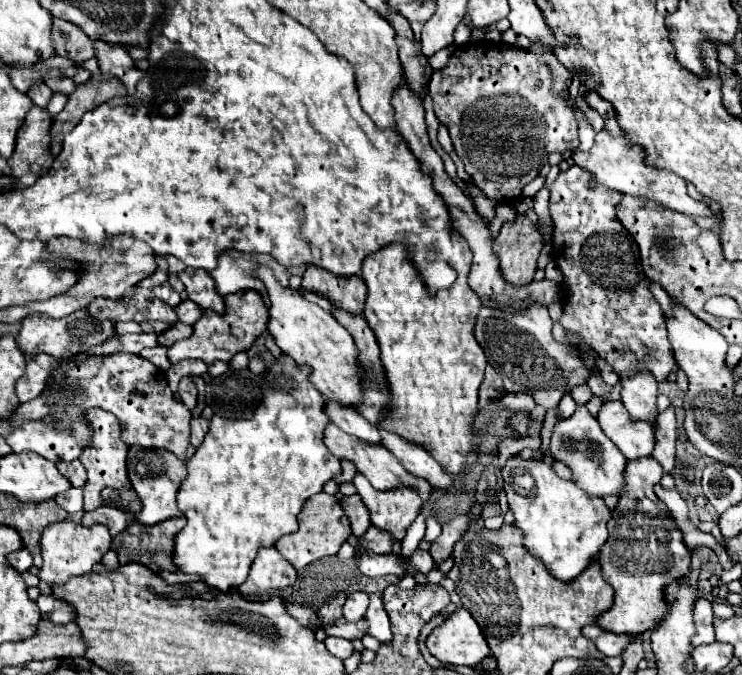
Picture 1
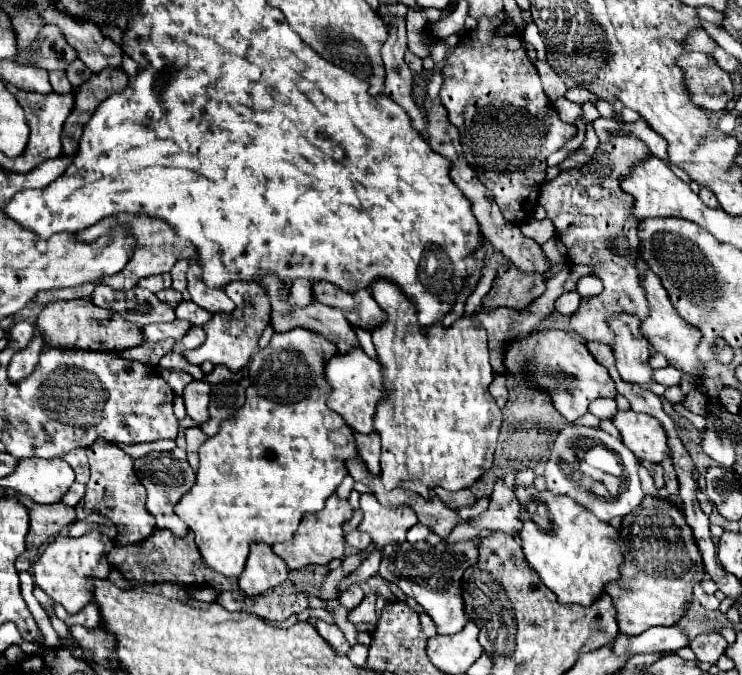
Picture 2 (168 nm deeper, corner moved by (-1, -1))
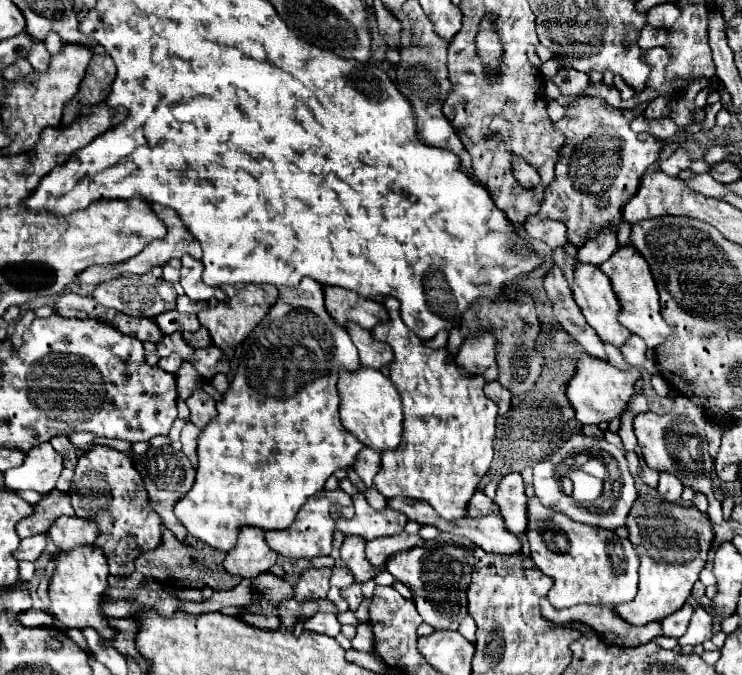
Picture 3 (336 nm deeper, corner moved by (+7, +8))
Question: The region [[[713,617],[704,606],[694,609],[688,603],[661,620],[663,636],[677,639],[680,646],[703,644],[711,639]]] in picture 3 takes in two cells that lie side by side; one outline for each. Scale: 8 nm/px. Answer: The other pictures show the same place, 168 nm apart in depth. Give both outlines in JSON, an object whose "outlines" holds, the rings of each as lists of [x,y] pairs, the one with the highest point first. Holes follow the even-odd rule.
{"outlines":[[[[686,603],[675,613],[664,617],[661,620],[663,636],[675,638],[677,640],[682,637],[682,635],[687,631],[687,625],[694,613],[694,610],[695,609],[692,605]]],[[[704,606],[696,608],[688,622],[686,633],[678,638],[677,643],[679,643],[680,646],[697,646],[703,644],[707,639],[711,639],[713,635],[712,620],[713,617]]]]}

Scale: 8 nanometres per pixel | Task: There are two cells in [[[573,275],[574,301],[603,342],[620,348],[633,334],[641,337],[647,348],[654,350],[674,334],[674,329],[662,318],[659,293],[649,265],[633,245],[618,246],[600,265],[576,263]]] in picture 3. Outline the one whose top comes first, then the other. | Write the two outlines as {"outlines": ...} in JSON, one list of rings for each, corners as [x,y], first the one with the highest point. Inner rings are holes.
{"outlines":[[[[631,244],[618,246],[618,249],[610,255],[608,260],[599,266],[603,273],[609,277],[612,290],[615,291],[620,303],[618,322],[628,329],[630,334],[641,337],[649,349],[654,350],[658,345],[664,344],[668,337],[674,334],[674,329],[662,318],[659,293],[654,276],[647,261],[644,260],[644,256]]],[[[576,263],[574,268],[574,279],[571,285],[574,301],[580,307],[582,315],[588,325],[596,331],[597,336],[603,342],[608,342],[618,348],[622,347],[630,337],[628,329],[624,328],[618,322],[618,313],[620,313],[620,303],[617,300],[615,291],[612,290],[612,284],[609,277],[603,273],[599,265],[590,263]]]]}

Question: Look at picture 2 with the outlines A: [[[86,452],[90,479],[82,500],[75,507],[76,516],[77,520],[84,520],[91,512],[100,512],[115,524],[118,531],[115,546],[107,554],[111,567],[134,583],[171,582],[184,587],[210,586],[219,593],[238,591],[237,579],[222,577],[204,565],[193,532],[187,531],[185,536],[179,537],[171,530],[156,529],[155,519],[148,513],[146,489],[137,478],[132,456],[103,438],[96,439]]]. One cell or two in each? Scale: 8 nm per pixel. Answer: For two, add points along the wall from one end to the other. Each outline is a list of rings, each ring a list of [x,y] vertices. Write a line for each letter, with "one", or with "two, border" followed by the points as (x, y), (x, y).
A: two, border (155, 528), (147, 536), (137, 541), (115, 545)

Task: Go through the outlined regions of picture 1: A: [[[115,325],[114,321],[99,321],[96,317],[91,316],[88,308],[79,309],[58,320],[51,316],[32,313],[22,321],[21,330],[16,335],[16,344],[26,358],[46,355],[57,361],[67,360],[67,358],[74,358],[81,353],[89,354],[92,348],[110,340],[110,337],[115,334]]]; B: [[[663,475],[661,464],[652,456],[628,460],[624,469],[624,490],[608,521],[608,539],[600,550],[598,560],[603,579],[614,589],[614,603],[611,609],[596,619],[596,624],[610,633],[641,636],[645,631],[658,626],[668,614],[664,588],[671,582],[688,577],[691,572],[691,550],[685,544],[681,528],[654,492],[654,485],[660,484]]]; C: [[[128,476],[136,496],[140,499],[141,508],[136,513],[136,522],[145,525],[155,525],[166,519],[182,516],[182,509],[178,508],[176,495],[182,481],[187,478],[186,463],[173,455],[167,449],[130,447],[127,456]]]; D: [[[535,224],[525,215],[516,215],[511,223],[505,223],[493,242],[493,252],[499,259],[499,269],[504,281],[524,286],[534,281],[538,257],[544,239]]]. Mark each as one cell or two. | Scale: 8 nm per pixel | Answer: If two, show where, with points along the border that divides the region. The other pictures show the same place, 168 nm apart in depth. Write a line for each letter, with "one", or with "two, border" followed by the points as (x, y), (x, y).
A: one
B: one
C: one
D: one

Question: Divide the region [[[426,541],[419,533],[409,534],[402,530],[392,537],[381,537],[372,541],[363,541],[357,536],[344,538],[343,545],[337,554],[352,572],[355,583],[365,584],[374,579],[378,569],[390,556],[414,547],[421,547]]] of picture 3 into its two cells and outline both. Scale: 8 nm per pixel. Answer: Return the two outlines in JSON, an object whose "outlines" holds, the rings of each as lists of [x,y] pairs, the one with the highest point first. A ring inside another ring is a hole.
{"outlines":[[[[402,530],[400,534],[392,537],[381,537],[367,541],[365,546],[366,558],[374,568],[382,569],[384,562],[390,559],[390,556],[397,555],[402,550],[421,547],[425,543],[426,541],[419,533],[409,534],[406,530]]],[[[357,536],[345,537],[342,547],[337,552],[342,561],[346,563],[346,568],[352,572],[355,583],[363,585],[366,581],[374,579],[377,574],[377,569],[366,558],[366,542]]]]}

